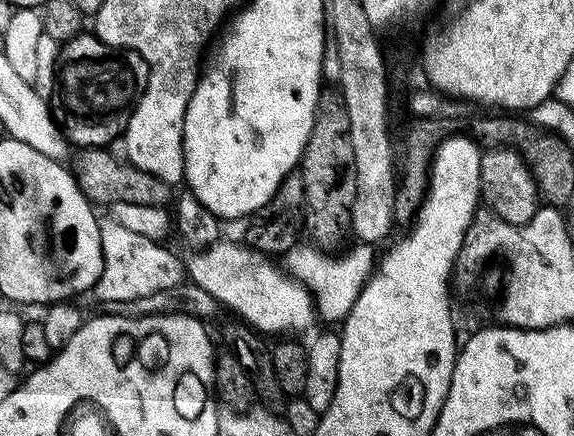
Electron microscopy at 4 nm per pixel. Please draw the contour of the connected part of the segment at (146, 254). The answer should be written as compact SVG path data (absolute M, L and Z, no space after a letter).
M110 218L100 221L101 245L103 246L103 274L97 279L95 295L101 304L127 302L128 299L142 298L156 291L175 287L183 280L183 260L168 252L164 243L151 238L140 237L132 230L117 225Z

